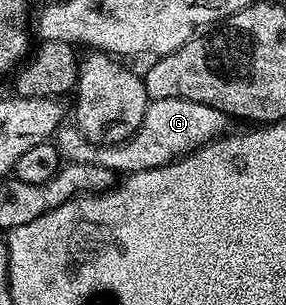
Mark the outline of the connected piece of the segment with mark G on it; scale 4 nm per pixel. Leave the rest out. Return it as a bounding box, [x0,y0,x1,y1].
[56,97,228,173]

